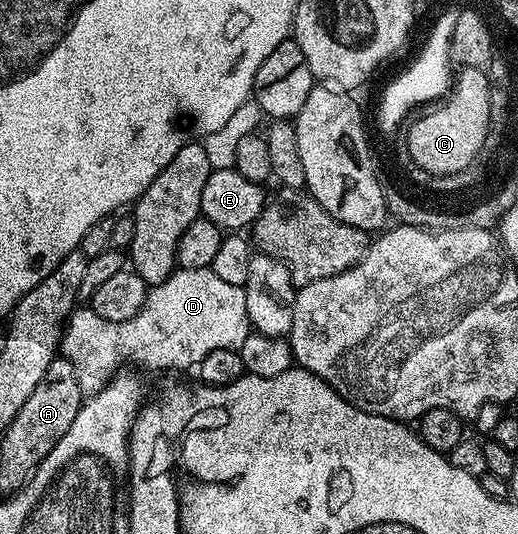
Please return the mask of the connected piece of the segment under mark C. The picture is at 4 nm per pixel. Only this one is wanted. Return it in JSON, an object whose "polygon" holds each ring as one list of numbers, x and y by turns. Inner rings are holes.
{"polygon":[[465,72,461,79,453,80,447,95,431,110,410,126,406,144,414,156,432,172,452,172,469,164,485,136,486,100,485,78,480,72]]}

